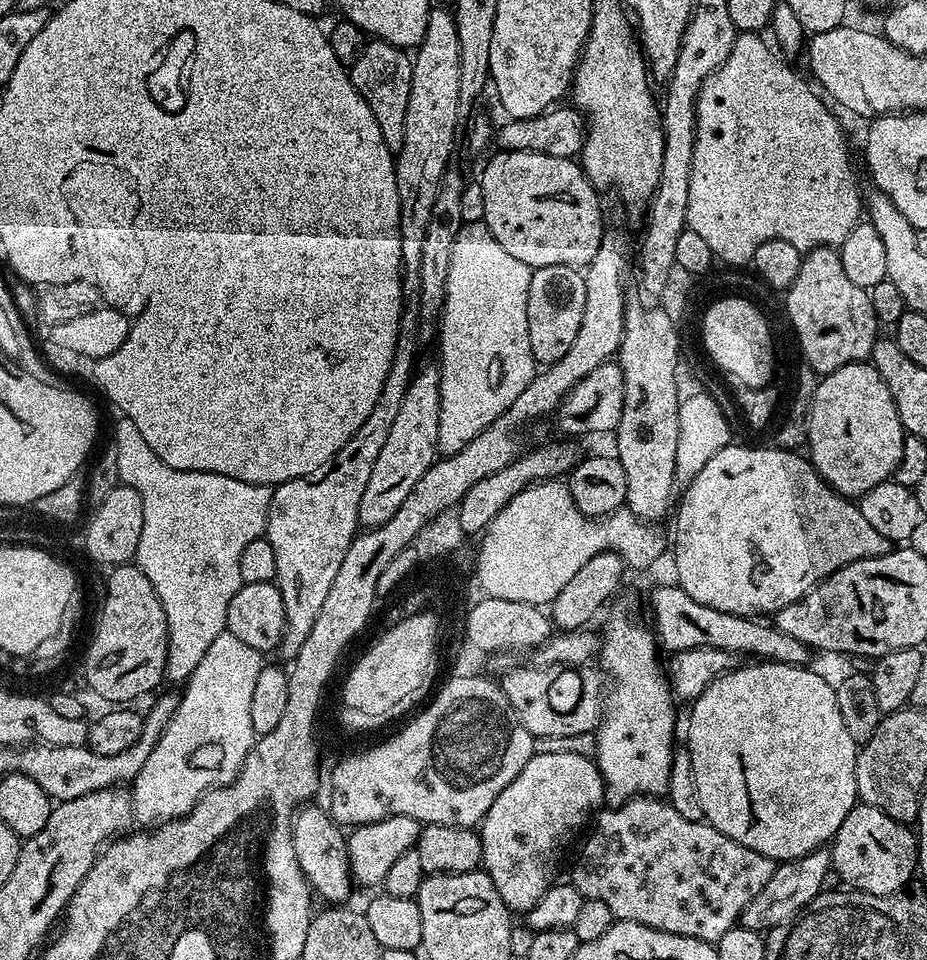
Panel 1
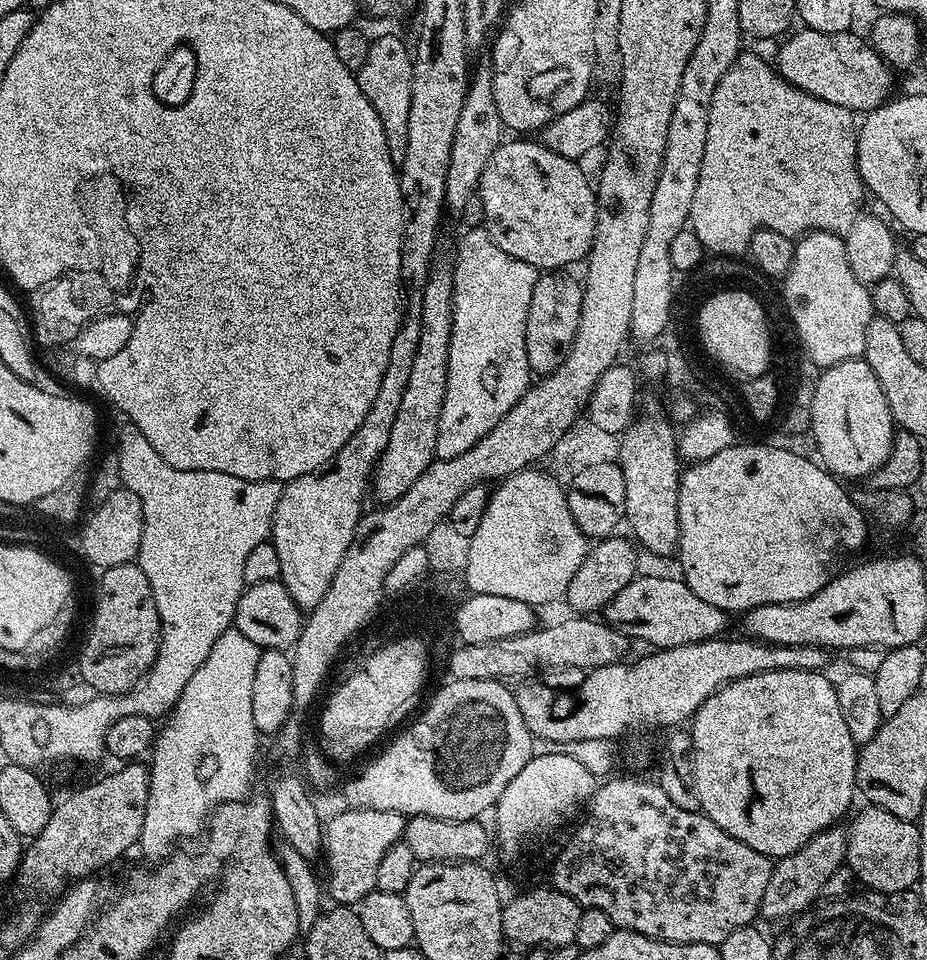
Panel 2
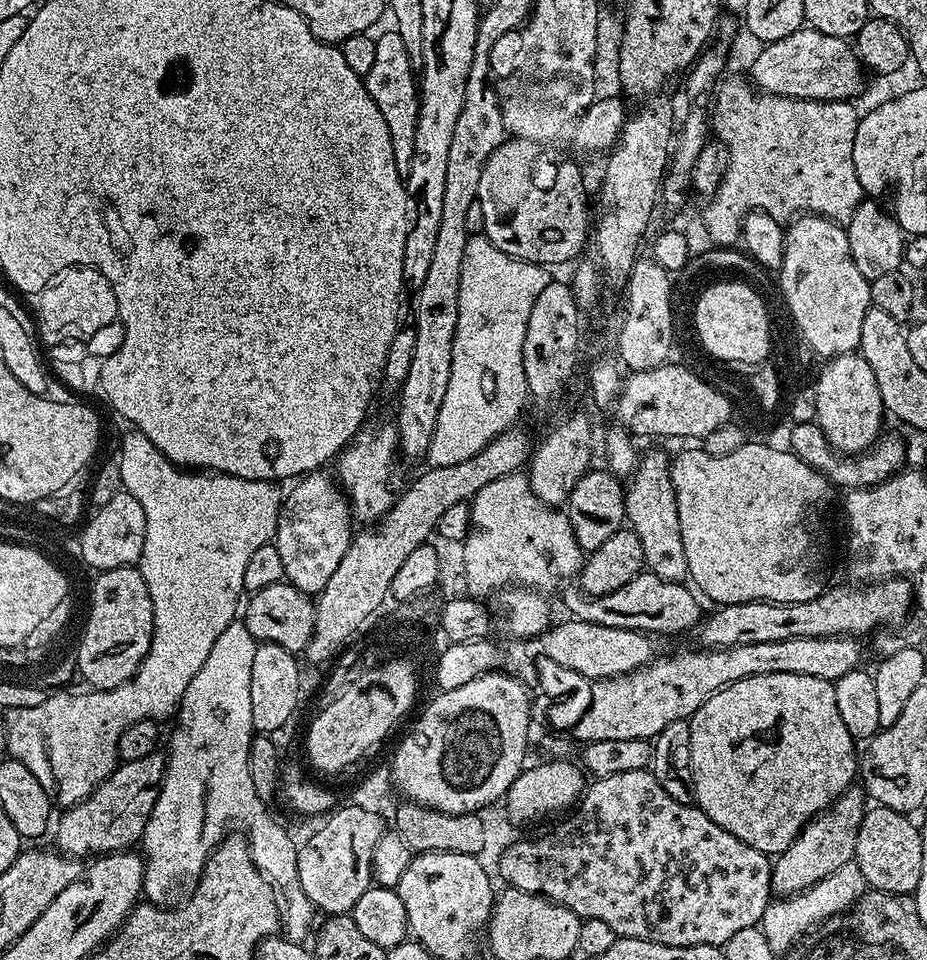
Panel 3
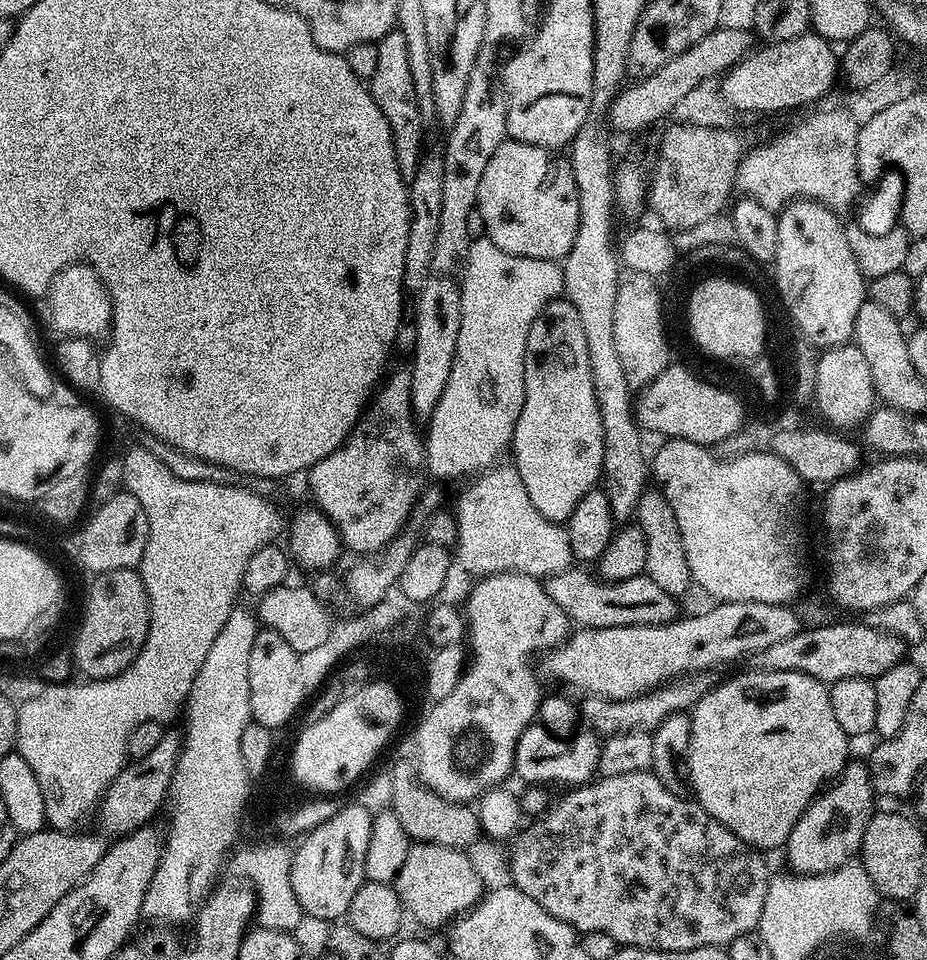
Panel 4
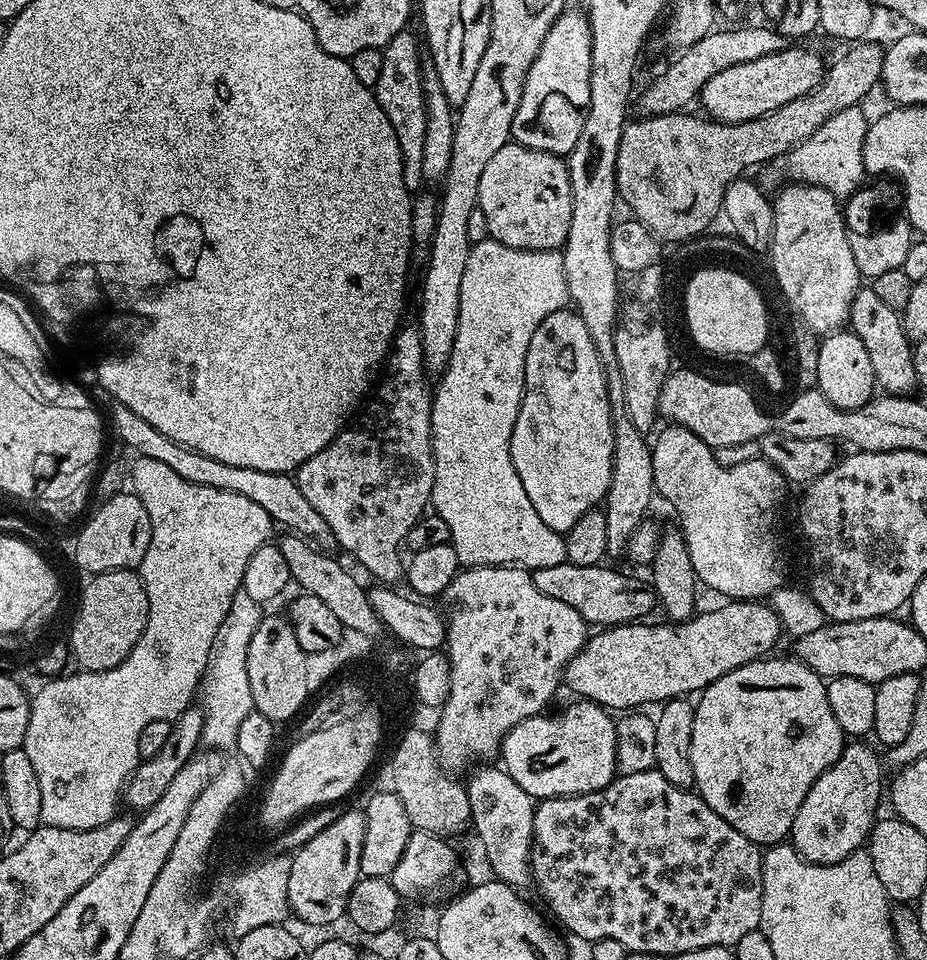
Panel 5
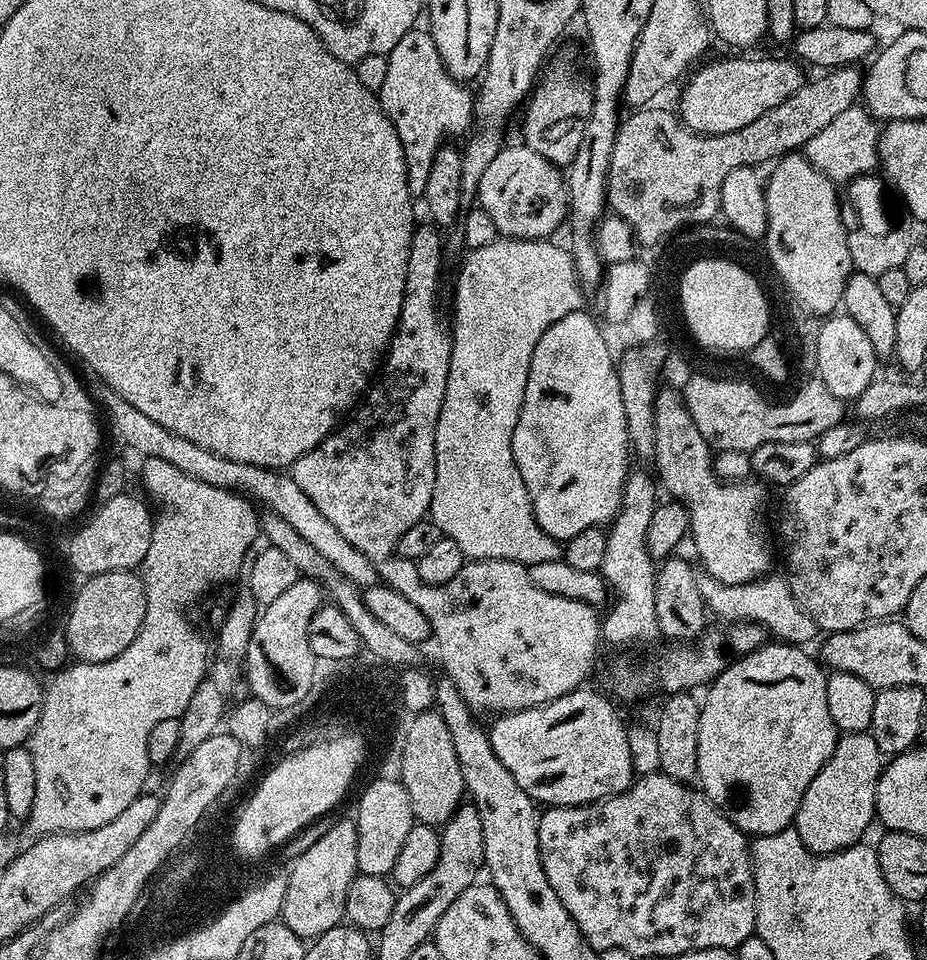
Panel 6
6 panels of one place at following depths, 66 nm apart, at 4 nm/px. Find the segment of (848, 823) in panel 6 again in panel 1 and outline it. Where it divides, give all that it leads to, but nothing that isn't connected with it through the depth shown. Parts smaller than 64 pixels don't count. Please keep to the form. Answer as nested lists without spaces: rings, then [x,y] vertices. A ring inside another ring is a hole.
[[[827,847],[816,848],[809,856],[794,858],[777,863],[774,874],[761,892],[742,910],[738,921],[739,927],[749,928],[758,933],[778,926],[787,920],[793,920],[800,911],[815,898],[819,892],[825,891],[824,884],[832,872],[832,854]]]

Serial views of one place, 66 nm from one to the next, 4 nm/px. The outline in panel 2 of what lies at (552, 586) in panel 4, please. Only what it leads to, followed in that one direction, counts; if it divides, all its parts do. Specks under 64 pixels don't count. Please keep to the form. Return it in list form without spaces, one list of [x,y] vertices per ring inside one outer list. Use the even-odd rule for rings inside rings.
[[[637,575],[628,585],[623,586],[617,596],[606,605],[602,616],[607,623],[619,632],[631,638],[633,641],[645,640],[652,644],[653,649],[673,648],[674,646],[686,646],[690,642],[702,642],[703,640],[717,639],[728,628],[729,613],[724,612],[718,606],[710,606],[710,602],[702,602],[694,590],[685,584],[683,579],[672,576],[643,576]]]

